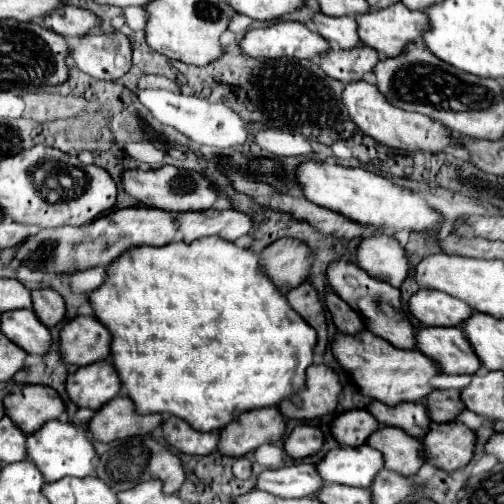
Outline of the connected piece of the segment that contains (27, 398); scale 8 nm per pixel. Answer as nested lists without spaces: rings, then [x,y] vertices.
[[[26,384],[18,392],[8,394],[4,398],[4,408],[24,434],[34,434],[48,420],[62,418],[66,412],[60,394],[54,388],[40,384]]]

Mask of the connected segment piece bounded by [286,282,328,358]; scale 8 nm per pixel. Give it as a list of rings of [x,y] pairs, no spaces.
[[[304,282],[290,290],[286,298],[290,306],[318,332],[318,344],[314,348],[314,354],[320,358],[328,346],[328,336],[326,336],[326,312],[318,290],[310,282]]]

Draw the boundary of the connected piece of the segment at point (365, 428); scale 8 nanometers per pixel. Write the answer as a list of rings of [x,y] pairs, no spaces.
[[[348,410],[332,420],[332,434],[344,446],[362,446],[378,426],[378,420],[368,410]]]

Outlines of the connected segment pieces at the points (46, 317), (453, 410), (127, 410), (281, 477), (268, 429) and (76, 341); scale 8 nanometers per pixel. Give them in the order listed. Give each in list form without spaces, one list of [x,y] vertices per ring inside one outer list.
[[[52,288],[32,290],[32,302],[34,302],[34,310],[36,310],[38,318],[48,328],[52,328],[64,320],[66,304],[64,304],[64,298],[56,290],[52,290]]]
[[[454,388],[432,392],[432,396],[428,396],[426,406],[432,416],[432,422],[440,422],[440,424],[456,420],[458,414],[464,410],[460,390],[454,390]]]
[[[116,396],[100,408],[88,424],[94,440],[112,442],[118,438],[144,436],[162,424],[160,414],[138,414],[134,402],[128,396]]]
[[[292,464],[280,470],[264,470],[258,476],[258,488],[284,498],[316,496],[324,480],[314,464]]]
[[[256,408],[244,412],[240,420],[220,430],[220,452],[226,456],[246,456],[262,444],[278,442],[286,432],[286,416],[276,408]]]
[[[76,316],[60,332],[62,360],[68,364],[92,364],[110,356],[112,334],[96,316]]]

